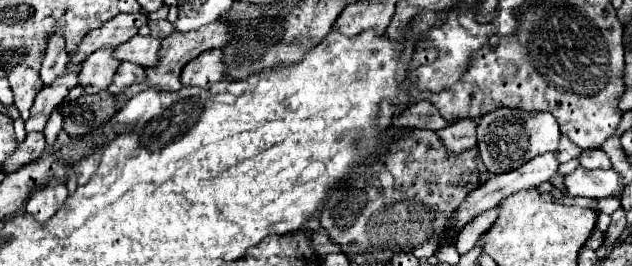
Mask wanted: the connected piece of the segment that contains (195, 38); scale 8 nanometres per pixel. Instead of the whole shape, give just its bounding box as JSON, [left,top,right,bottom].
[118,19,230,111]

